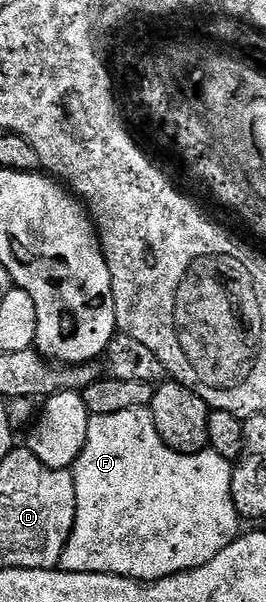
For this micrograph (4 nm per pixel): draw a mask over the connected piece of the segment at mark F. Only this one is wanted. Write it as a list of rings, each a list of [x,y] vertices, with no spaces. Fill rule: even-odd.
[[[131,408],[127,412],[115,412],[112,416],[90,417],[87,424],[87,444],[83,444],[83,452],[71,467],[73,479],[75,480],[77,511],[75,512],[73,531],[63,548],[60,569],[67,572],[106,572],[108,575],[127,576],[128,579],[137,579],[148,584],[209,563],[219,552],[229,547],[241,532],[241,528],[239,528],[241,517],[234,506],[234,499],[232,498],[235,479],[232,468],[234,467],[229,460],[219,456],[217,452],[210,448],[189,454],[181,454],[170,449],[164,438],[159,436],[152,409]]]

